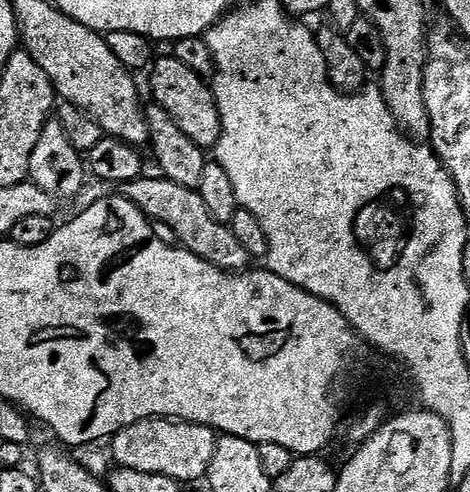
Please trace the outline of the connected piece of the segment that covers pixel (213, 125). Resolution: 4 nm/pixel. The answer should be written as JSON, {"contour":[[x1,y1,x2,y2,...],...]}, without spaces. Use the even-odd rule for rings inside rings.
{"contour":[[168,55,155,62,151,66,152,73,152,98,155,104,160,105,172,116,174,123,198,143,198,147,205,151,215,150,220,132,222,131,222,119,218,111,218,103,213,86,205,78,194,75,186,63,182,63,175,55]]}

